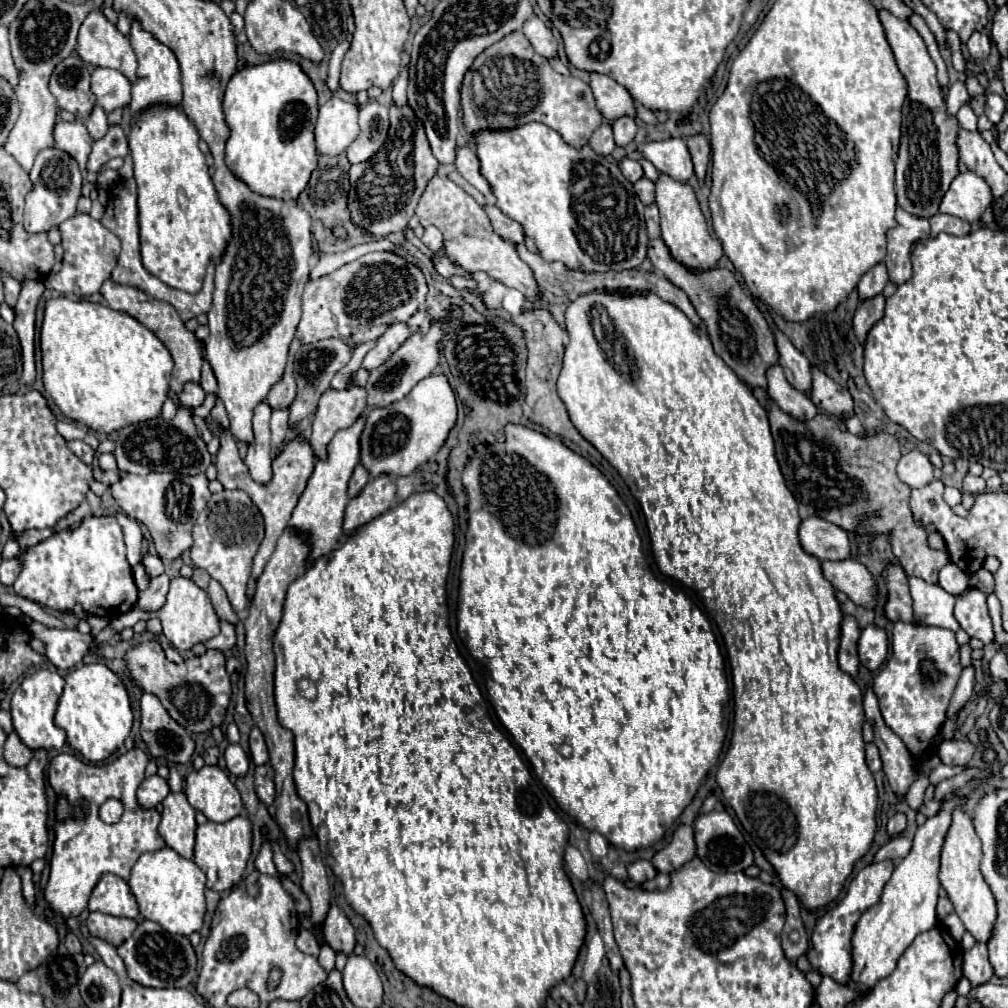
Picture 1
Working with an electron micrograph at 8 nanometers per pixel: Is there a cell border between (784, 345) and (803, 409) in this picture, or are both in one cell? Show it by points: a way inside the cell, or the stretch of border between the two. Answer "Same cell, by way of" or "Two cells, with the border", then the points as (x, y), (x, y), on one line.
Two cells, with the border (779, 365), (783, 368), (790, 386), (809, 397)

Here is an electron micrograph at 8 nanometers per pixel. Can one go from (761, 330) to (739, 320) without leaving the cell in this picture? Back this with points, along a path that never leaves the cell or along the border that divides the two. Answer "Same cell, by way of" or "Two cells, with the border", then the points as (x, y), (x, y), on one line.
Same cell, by way of (749, 329)

